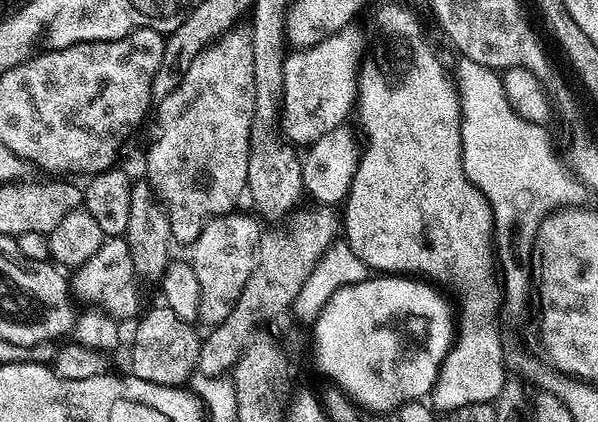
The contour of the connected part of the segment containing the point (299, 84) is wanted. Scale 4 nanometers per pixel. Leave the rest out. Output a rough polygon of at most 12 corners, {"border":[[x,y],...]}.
{"border":[[353,24],[289,53],[282,129],[307,148],[358,102]]}

